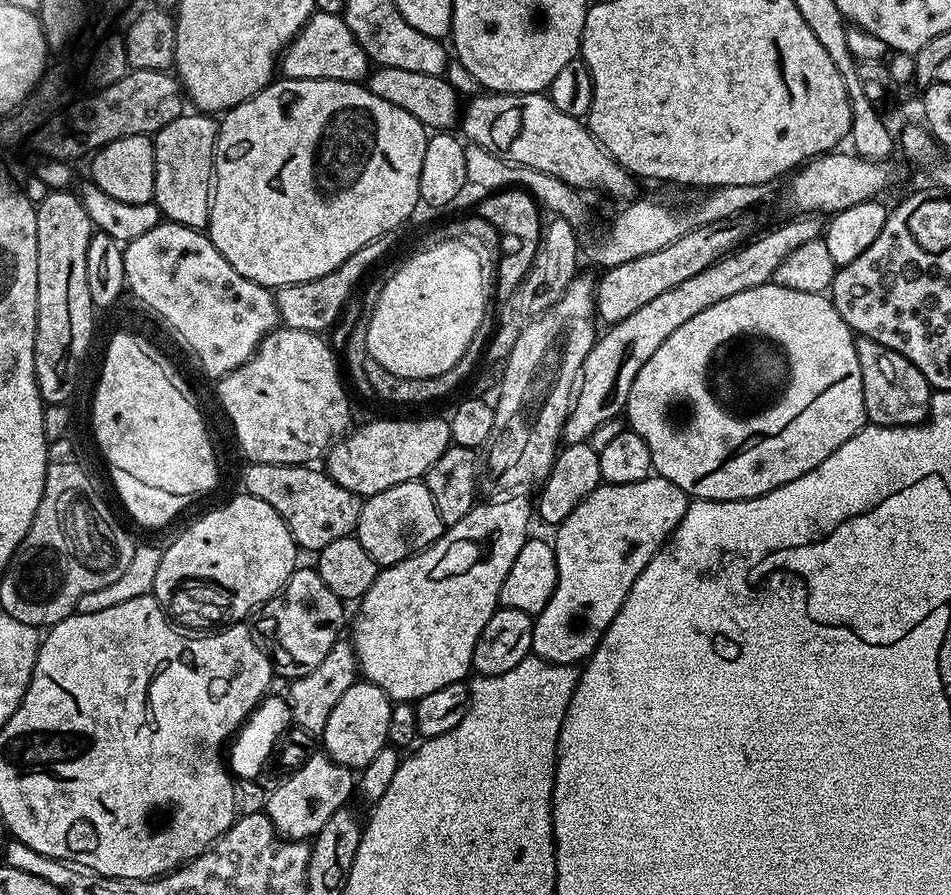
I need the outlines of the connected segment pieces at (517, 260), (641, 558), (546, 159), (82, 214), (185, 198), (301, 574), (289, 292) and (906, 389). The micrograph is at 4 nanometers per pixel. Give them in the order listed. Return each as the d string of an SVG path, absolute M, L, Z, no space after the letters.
M503 188L501 192L490 192L481 195L481 197L475 215L496 228L502 237L502 251L499 253L499 256L501 255L500 265L496 268L496 296L494 292L494 300L504 304L503 306L508 306L511 305L520 285L523 284L537 263L538 253L541 251L542 221L540 222L540 215L542 215L542 209L536 199L529 192L525 192L523 188Z
M655 474L633 484L601 483L586 499L578 502L578 506L574 506L574 514L555 529L558 582L550 602L535 613L532 621L532 652L552 664L576 666L587 661L618 614L622 602L626 602L630 586L634 586L638 574L646 570L646 562L650 562L650 558L654 558L654 554L666 543L678 522L682 522L682 514L686 514L689 503L687 492Z
M510 92L507 94L481 94L473 96L467 101L466 107L462 112L462 128L464 124L464 132L462 136L465 141L481 144L486 150L490 150L496 156L500 156L504 160L510 160L514 164L522 166L530 166L534 170L542 170L542 174L554 174L554 178L562 178L562 182L566 182L571 188L577 190L585 190L584 188L597 188L600 192L605 192L608 196L628 196L624 198L632 198L637 195L634 183L634 177L631 172L628 172L620 163L610 155L604 147L599 144L592 131L588 129L587 123L583 119L571 116L570 114L562 114L558 110L558 106L554 106L554 102L548 99L547 95L539 92Z
M52 190L47 193L41 204L35 205L36 234L38 238L38 298L36 299L36 381L40 397L45 405L68 404L72 391L76 388L76 379L80 376L80 367L84 364L84 355L92 344L92 312L94 305L90 298L90 286L86 282L86 250L92 241L94 231L90 214L82 206L79 195L72 190Z
M199 110L174 118L151 137L154 150L154 194L152 200L160 208L165 221L187 228L207 229L214 173L216 171L216 139L220 133L217 117Z
M297 567L292 577L285 582L282 591L266 601L255 617L255 620L257 619L256 624L254 623L255 635L264 651L268 653L275 675L295 678L302 674L310 674L310 670L314 670L314 666L318 666L318 662L322 662L322 658L330 654L336 641L341 639L343 632L340 631L344 628L344 608L346 608L345 601L340 600L338 594L334 594L334 590L326 586L326 582L322 582L315 567Z
M380 236L374 242L362 246L362 250L350 254L350 258L346 258L338 270L310 282L294 282L290 286L275 289L276 305L283 327L317 334L327 333L327 328L339 318L344 303L351 298L356 283L387 254L388 242L388 236Z
M856 336L855 341L858 366L862 366L862 394L867 423L895 428L923 424L928 418L934 389L926 382L922 370L902 358L902 354L882 346L882 342L874 342L865 336Z

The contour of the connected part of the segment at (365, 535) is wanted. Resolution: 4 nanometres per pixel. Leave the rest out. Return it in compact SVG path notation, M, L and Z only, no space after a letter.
M418 479L390 486L390 490L367 497L361 503L354 535L366 546L366 554L374 558L377 566L387 566L429 548L444 533L445 527L427 483Z

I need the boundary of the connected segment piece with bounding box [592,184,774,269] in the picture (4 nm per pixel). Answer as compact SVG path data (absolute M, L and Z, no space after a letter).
M755 184L754 186L726 186L725 188L718 188L712 191L709 191L707 194L701 195L704 196L700 200L700 205L697 208L692 208L689 212L675 212L672 208L667 208L664 204L655 204L652 200L640 200L641 198L633 199L631 202L625 203L628 204L624 209L621 210L620 213L617 214L616 217L612 220L612 225L608 228L608 237L605 240L600 240L596 244L596 249L593 250L592 256L597 260L598 263L604 264L603 267L605 269L613 268L614 266L618 266L622 262L630 262L630 258L642 258L642 254L654 254L654 250L662 250L662 246L666 246L670 242L674 242L674 238L682 238L682 234L686 234L692 228L697 228L700 224L710 224L714 220L726 220L729 219L733 214L740 214L736 212L744 212L747 208L752 208L755 206L759 200L764 200L768 195L771 194L772 190L774 190L772 184Z

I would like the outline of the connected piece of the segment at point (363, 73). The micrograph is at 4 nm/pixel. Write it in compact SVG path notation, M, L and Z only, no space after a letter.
M319 10L304 24L299 35L282 54L282 72L290 80L350 80L360 82L369 75L370 61L366 50L354 38L343 15L335 16Z

